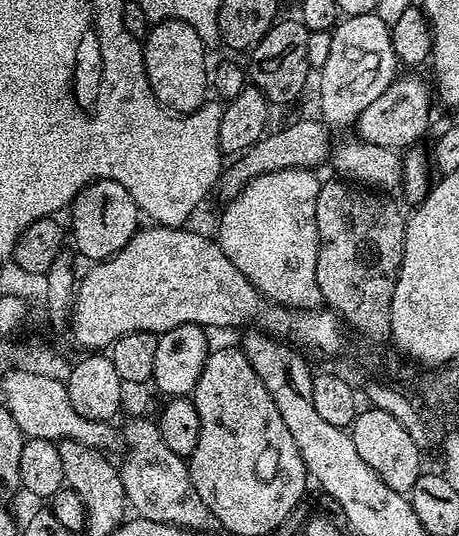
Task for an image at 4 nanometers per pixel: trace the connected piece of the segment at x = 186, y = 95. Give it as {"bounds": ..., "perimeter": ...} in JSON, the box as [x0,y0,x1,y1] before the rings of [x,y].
{"bounds":[141,20,209,114],"perimeter":[[[161,20],[152,23],[141,43],[145,74],[160,104],[172,114],[196,112],[203,107],[209,96],[209,50],[201,42],[197,30],[183,20]]]}

